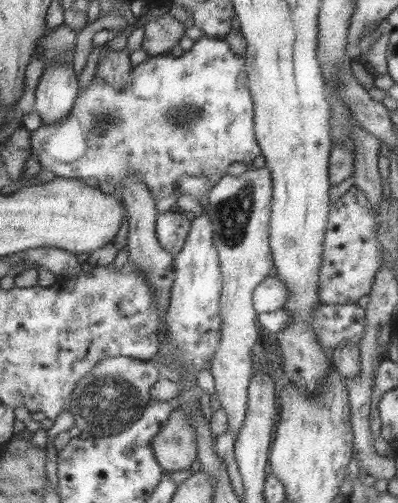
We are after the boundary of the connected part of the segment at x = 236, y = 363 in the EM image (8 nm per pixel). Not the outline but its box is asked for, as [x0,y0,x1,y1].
[203,166,272,437]

